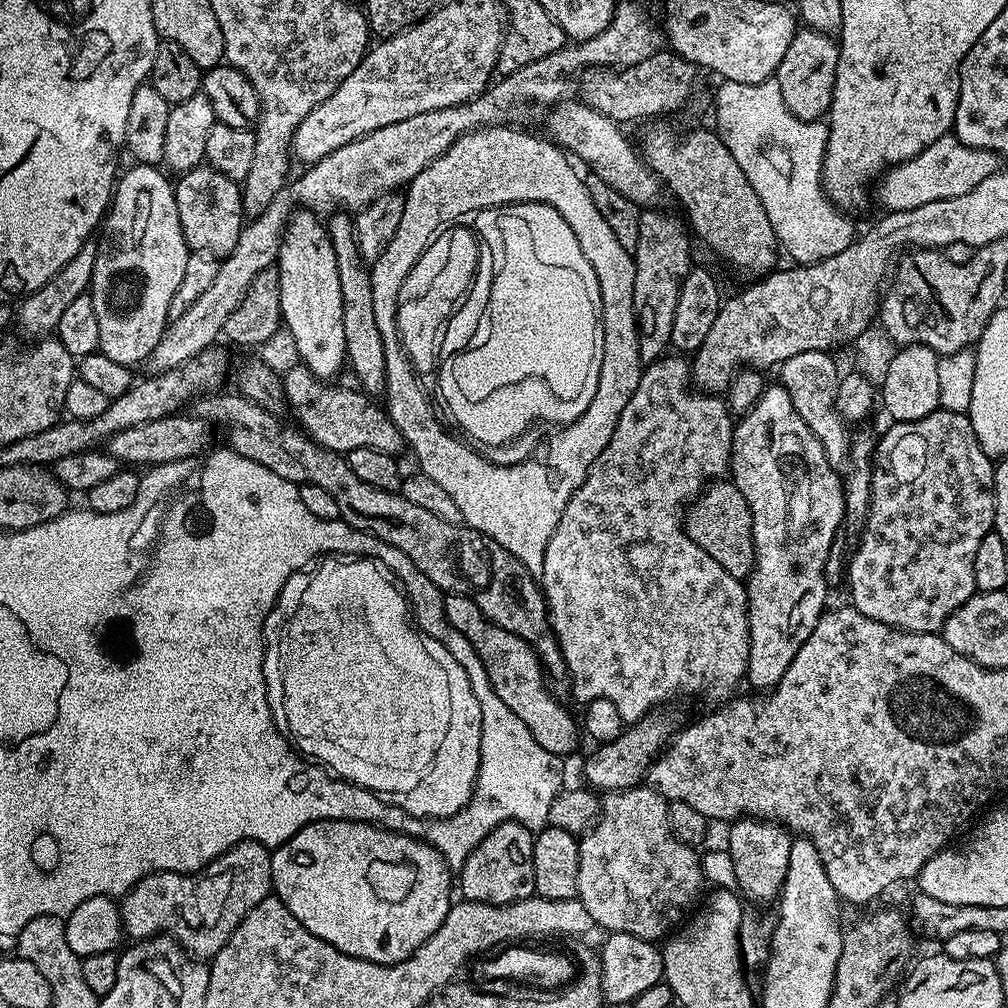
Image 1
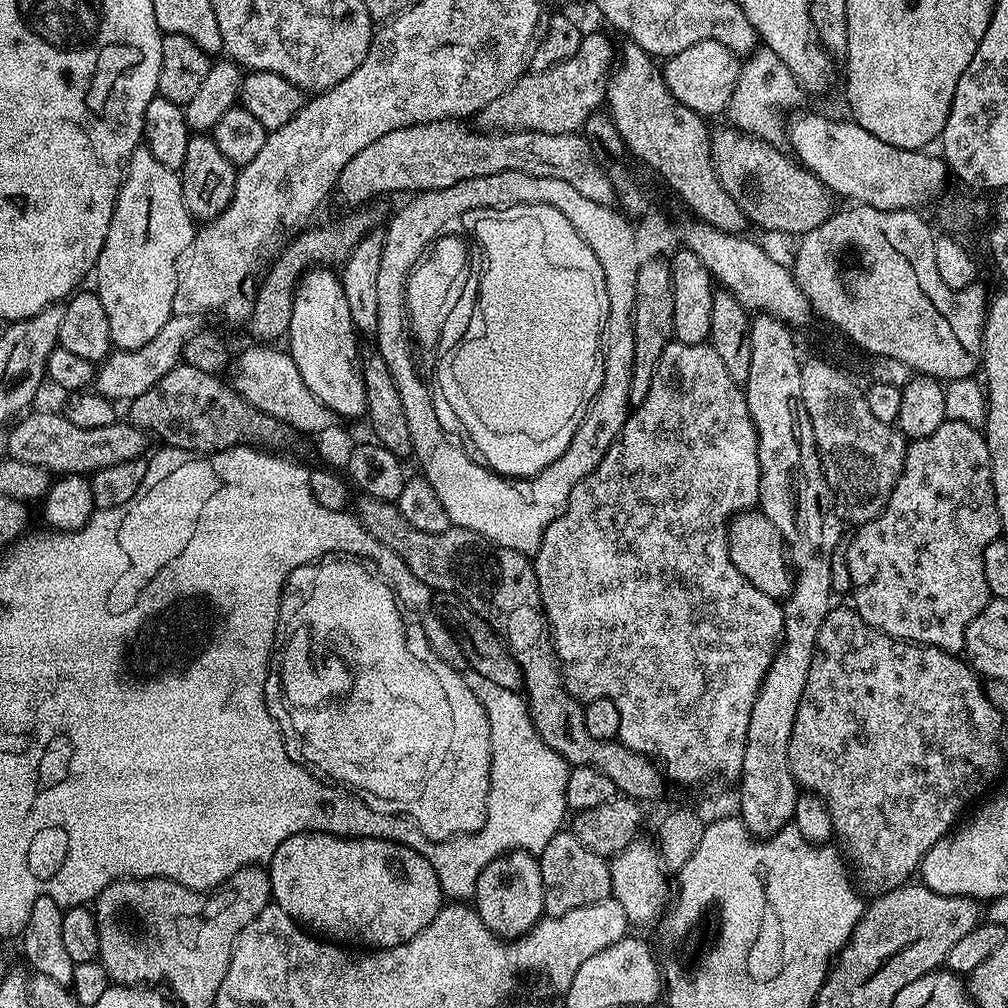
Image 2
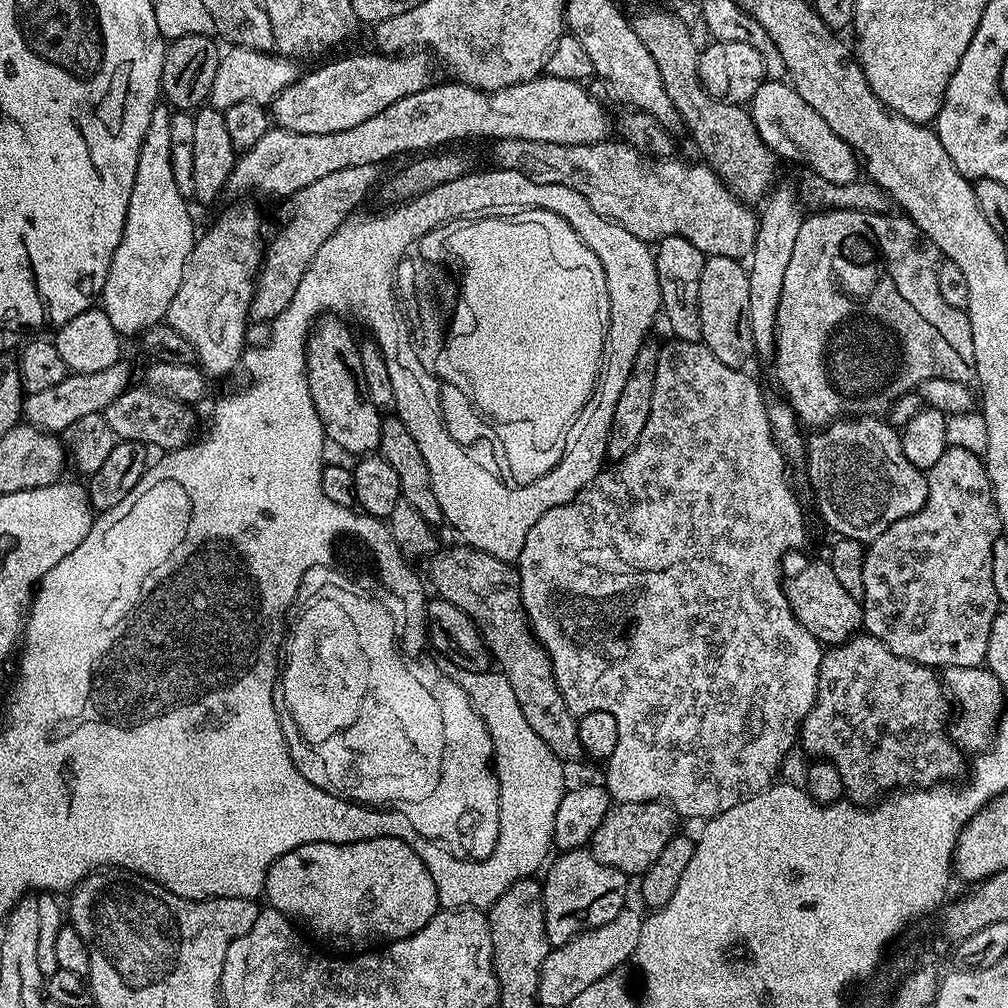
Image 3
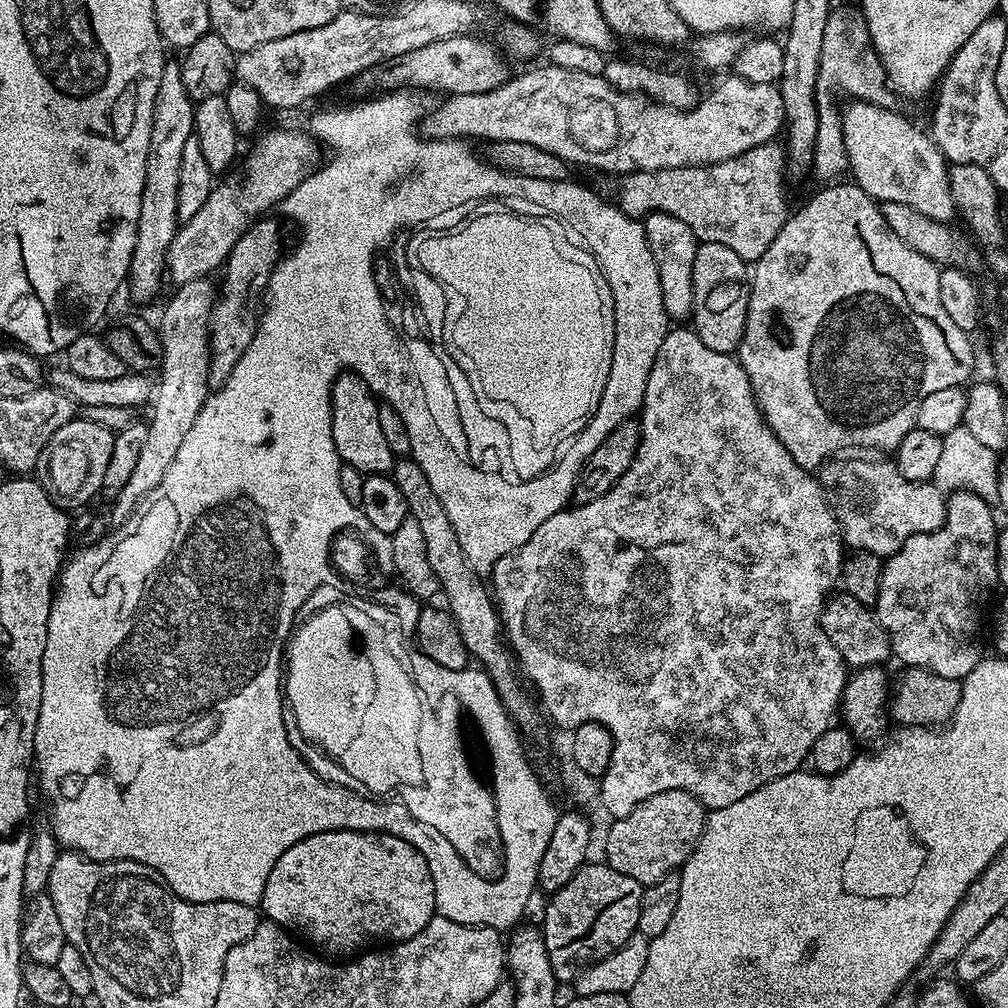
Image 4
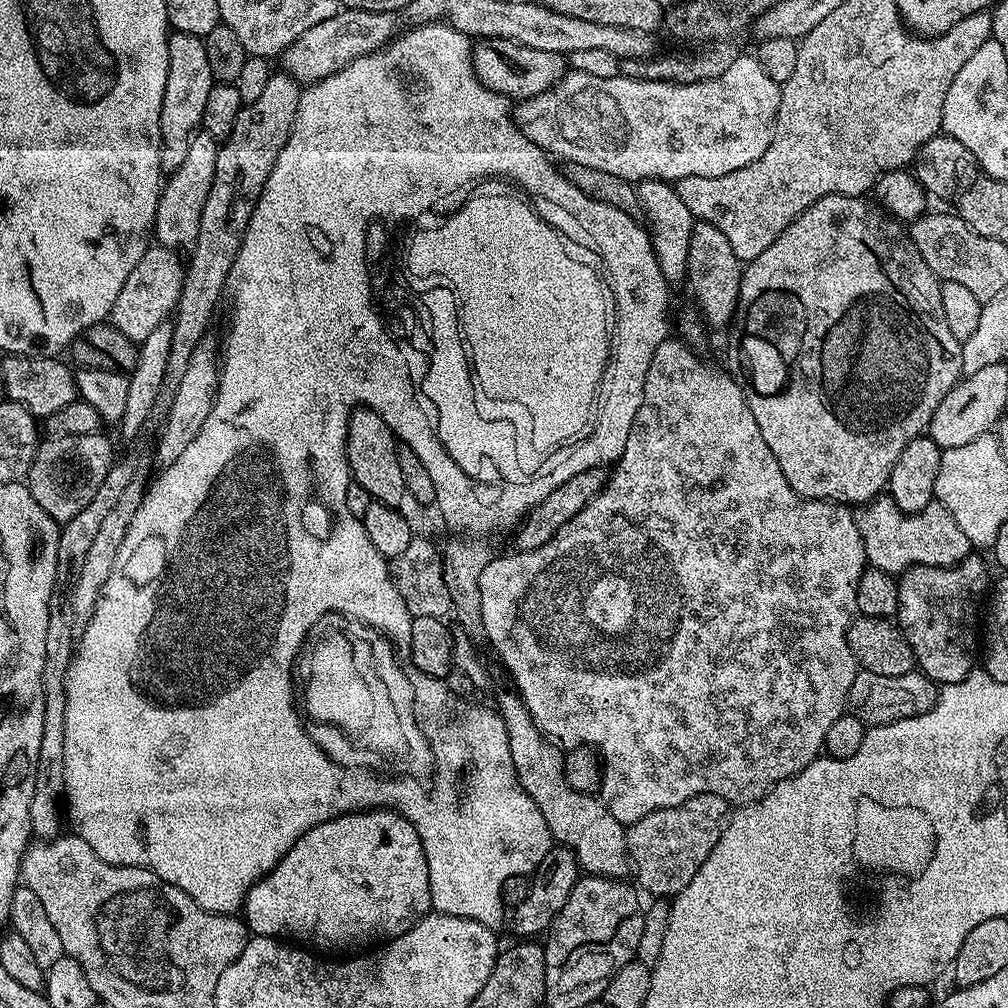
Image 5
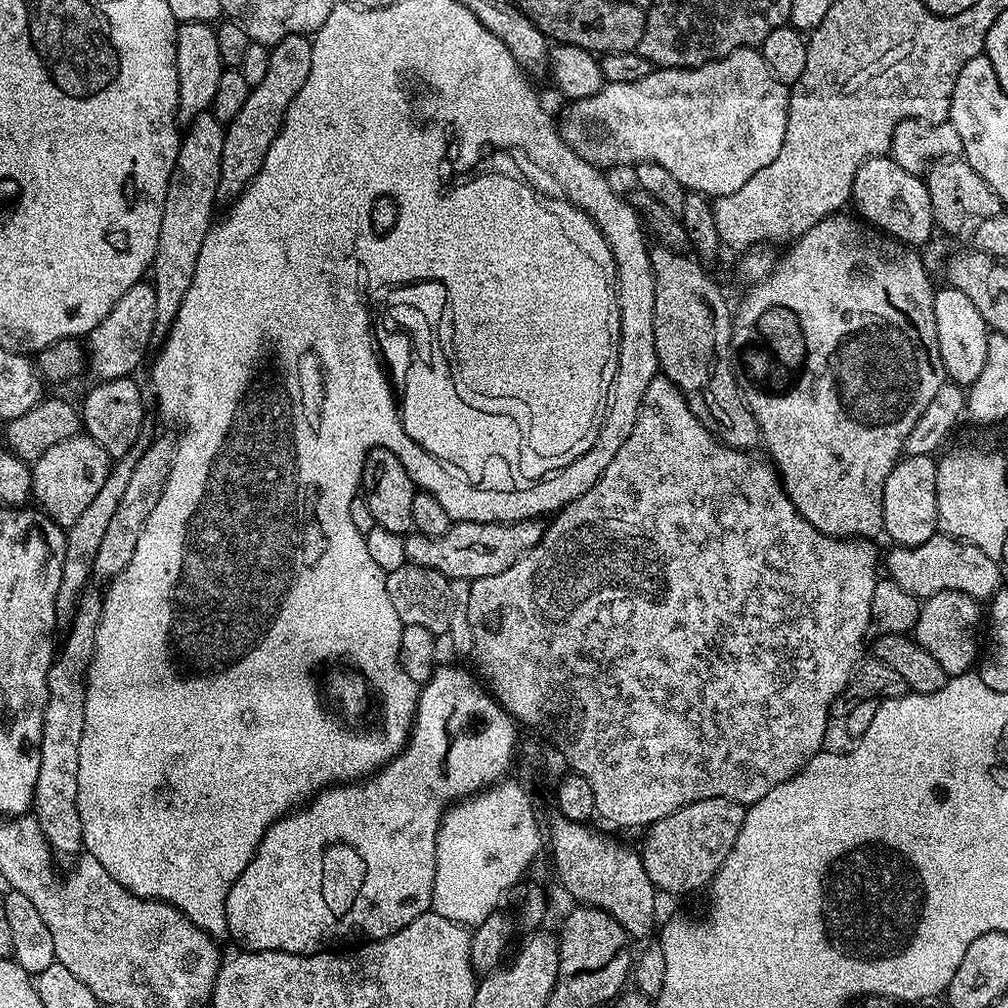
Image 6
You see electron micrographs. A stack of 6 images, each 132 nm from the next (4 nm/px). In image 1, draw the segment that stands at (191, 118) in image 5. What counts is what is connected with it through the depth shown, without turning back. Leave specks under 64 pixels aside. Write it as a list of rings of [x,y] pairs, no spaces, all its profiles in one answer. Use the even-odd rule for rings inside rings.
[[[150,164],[131,165],[132,169],[128,173],[121,175],[117,179],[116,187],[112,194],[112,203],[102,221],[102,233],[104,237],[98,240],[98,251],[96,253],[96,261],[94,262],[94,274],[92,275],[92,287],[90,295],[94,302],[94,314],[98,317],[98,338],[100,339],[99,351],[106,354],[106,358],[114,358],[114,362],[122,362],[129,366],[137,366],[149,359],[154,350],[154,346],[158,346],[158,342],[162,338],[165,328],[170,323],[168,311],[170,310],[170,302],[174,298],[174,290],[178,290],[178,285],[182,282],[182,274],[186,271],[186,262],[188,261],[189,247],[186,238],[182,234],[182,222],[178,222],[178,202],[176,201],[176,190],[173,181],[167,180],[159,171],[159,167]]]

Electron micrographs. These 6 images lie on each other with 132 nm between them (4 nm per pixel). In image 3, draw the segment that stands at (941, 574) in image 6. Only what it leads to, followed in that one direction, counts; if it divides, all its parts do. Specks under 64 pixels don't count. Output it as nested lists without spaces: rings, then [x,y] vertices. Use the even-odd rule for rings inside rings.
[[[858,416],[832,421],[806,440],[808,480],[816,491],[816,508],[820,516],[836,531],[837,537],[871,542],[894,522],[924,508],[928,497],[928,477],[902,454],[900,432],[875,416]]]

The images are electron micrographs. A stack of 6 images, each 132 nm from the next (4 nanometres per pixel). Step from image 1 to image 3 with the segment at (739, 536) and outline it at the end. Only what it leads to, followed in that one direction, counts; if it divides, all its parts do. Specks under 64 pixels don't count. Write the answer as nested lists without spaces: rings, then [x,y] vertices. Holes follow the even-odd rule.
[[[800,550],[787,552],[780,561],[784,593],[790,602],[790,610],[821,645],[831,646],[846,642],[861,631],[861,601],[846,592],[845,587],[835,578],[834,570],[827,559],[807,560],[804,554]]]

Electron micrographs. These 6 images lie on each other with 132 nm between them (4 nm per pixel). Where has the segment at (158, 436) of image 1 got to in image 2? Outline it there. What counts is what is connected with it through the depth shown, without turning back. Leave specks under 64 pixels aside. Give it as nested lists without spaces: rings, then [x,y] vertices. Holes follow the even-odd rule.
[[[29,411],[11,425],[13,428],[8,436],[7,455],[14,460],[47,468],[53,474],[82,476],[102,470],[106,466],[118,466],[118,462],[137,460],[145,455],[144,447],[150,443],[145,432],[131,422],[83,428],[74,426],[74,422],[67,420],[59,411],[36,411]]]

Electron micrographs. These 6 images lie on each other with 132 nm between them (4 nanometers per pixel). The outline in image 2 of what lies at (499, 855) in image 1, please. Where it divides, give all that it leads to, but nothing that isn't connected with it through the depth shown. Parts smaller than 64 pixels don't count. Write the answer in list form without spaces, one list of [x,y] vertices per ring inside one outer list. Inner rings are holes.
[[[507,852],[478,876],[474,907],[482,922],[505,941],[524,936],[544,916],[544,887],[539,859],[531,852]]]

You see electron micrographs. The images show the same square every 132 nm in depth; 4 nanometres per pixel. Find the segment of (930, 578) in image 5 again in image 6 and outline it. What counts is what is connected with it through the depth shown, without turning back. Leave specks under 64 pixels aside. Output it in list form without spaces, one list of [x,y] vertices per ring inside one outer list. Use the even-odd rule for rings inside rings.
[[[946,590],[942,594],[927,597],[921,603],[914,639],[938,661],[938,666],[948,676],[960,676],[973,671],[982,652],[982,608],[973,596],[958,590]]]

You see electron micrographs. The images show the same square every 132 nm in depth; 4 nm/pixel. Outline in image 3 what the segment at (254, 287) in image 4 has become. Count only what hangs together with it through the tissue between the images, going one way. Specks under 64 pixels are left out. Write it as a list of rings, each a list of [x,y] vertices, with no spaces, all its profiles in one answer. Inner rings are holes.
[[[375,164],[346,166],[346,170],[334,170],[334,174],[326,174],[318,178],[318,182],[310,182],[310,186],[302,186],[302,190],[281,203],[284,205],[280,208],[280,225],[272,240],[270,236],[267,241],[264,258],[256,274],[256,289],[248,311],[249,321],[256,323],[257,320],[267,325],[276,320],[286,306],[290,306],[290,298],[294,298],[294,290],[298,290],[298,282],[302,282],[322,242],[333,236],[345,220],[359,209],[356,207],[367,196],[368,187],[377,183],[376,172],[378,168]]]

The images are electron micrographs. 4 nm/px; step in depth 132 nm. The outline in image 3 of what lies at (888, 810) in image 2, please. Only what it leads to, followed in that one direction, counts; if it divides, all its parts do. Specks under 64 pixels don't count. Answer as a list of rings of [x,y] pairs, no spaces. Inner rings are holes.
[[[857,634],[849,638],[846,642],[831,645],[825,651],[820,673],[818,674],[818,694],[816,695],[816,701],[810,710],[810,714],[806,714],[804,723],[800,726],[798,740],[801,745],[804,743],[805,750],[810,754],[809,757],[829,760],[834,765],[838,770],[838,774],[842,774],[844,790],[849,797],[859,798],[864,802],[872,802],[877,798],[883,797],[885,794],[891,794],[897,790],[911,790],[917,786],[931,786],[937,782],[948,782],[956,778],[952,776],[956,776],[960,772],[960,756],[962,757],[962,752],[961,749],[956,747],[956,743],[952,741],[949,729],[946,727],[946,721],[949,719],[949,716],[949,697],[944,691],[941,677],[933,669],[894,654],[878,638],[867,634]]]

